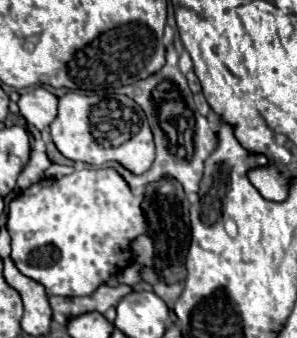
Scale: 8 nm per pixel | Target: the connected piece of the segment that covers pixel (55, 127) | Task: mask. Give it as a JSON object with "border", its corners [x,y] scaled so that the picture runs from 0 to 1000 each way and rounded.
{"border":[[[226,272],[199,290],[199,337],[172,367],[172,408],[219,467],[293,479],[320,497],[347,491],[354,479],[394,473],[448,515],[481,515],[522,473],[515,396],[495,367],[488,331],[421,278],[340,290],[327,278],[273,284]]]}

